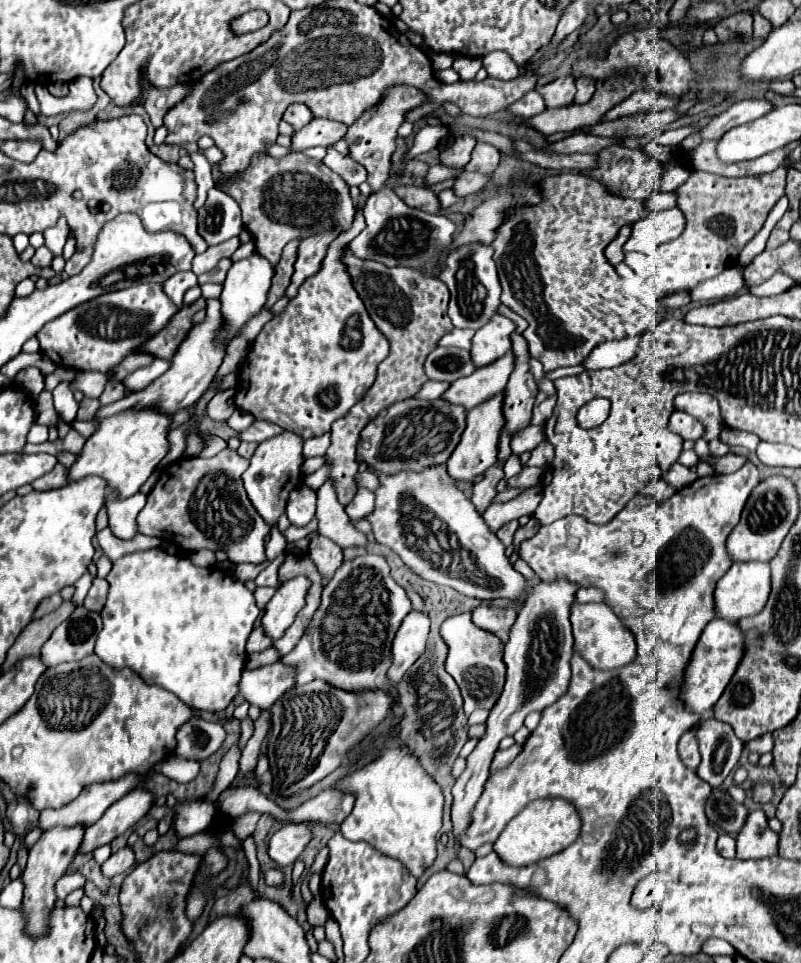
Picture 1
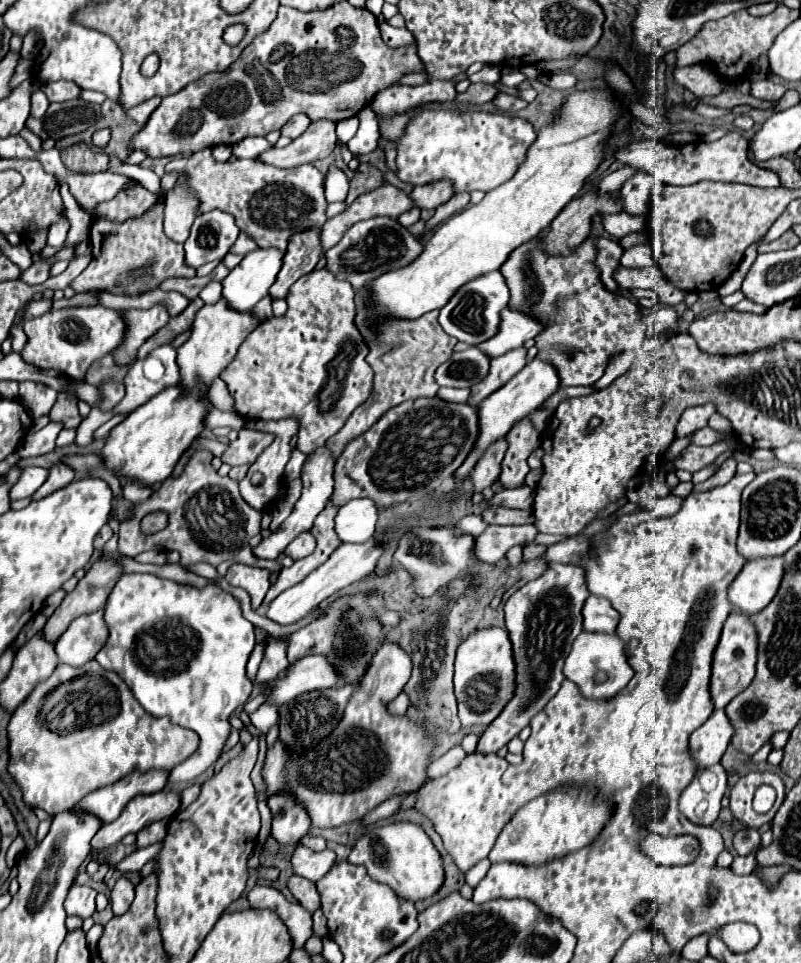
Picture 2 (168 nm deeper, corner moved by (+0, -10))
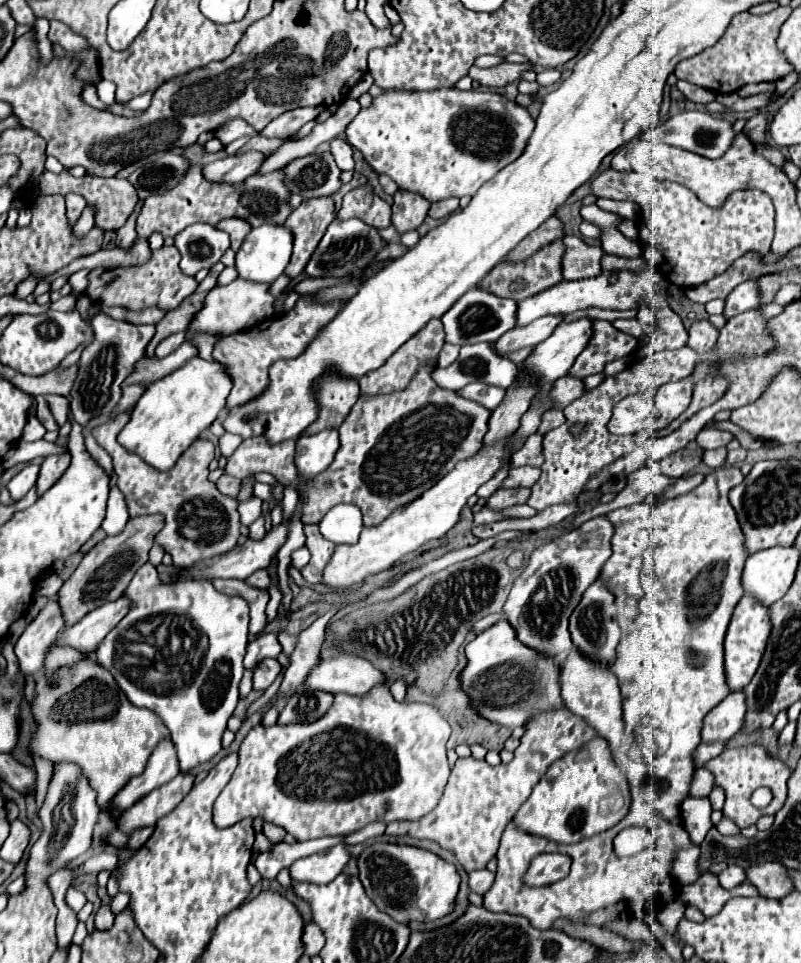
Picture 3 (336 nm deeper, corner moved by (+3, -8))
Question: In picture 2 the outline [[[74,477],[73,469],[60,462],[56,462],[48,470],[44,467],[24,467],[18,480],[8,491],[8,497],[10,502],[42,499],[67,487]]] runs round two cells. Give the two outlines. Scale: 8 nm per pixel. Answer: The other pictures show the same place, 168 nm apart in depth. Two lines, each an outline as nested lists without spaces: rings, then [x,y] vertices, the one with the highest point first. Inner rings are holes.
[[[56,462],[48,469],[48,479],[43,483],[39,490],[32,495],[32,500],[45,498],[51,493],[56,493],[62,487],[67,487],[74,480],[75,473],[71,467],[67,467],[64,463]]]
[[[24,467],[18,480],[16,480],[8,491],[10,502],[31,499],[35,491],[39,490],[47,479],[48,470],[44,469],[44,467]]]

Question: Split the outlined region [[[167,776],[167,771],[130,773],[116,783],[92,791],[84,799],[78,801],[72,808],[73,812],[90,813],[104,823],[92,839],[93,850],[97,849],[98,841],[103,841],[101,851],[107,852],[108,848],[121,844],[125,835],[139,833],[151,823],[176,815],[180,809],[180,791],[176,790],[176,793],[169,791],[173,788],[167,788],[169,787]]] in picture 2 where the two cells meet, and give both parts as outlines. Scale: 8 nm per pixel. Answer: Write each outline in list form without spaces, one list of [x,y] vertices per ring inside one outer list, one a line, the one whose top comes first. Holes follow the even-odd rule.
[[[167,771],[134,772],[116,783],[100,787],[81,799],[73,812],[90,813],[102,823],[109,824],[119,818],[131,799],[141,794],[158,793],[169,787]]]
[[[173,788],[137,795],[131,799],[118,819],[103,824],[94,835],[91,843],[93,850],[97,849],[98,841],[103,841],[101,851],[107,852],[108,848],[121,844],[125,835],[139,833],[151,823],[176,815],[180,809],[180,791],[176,790],[176,793],[173,793],[170,789]]]

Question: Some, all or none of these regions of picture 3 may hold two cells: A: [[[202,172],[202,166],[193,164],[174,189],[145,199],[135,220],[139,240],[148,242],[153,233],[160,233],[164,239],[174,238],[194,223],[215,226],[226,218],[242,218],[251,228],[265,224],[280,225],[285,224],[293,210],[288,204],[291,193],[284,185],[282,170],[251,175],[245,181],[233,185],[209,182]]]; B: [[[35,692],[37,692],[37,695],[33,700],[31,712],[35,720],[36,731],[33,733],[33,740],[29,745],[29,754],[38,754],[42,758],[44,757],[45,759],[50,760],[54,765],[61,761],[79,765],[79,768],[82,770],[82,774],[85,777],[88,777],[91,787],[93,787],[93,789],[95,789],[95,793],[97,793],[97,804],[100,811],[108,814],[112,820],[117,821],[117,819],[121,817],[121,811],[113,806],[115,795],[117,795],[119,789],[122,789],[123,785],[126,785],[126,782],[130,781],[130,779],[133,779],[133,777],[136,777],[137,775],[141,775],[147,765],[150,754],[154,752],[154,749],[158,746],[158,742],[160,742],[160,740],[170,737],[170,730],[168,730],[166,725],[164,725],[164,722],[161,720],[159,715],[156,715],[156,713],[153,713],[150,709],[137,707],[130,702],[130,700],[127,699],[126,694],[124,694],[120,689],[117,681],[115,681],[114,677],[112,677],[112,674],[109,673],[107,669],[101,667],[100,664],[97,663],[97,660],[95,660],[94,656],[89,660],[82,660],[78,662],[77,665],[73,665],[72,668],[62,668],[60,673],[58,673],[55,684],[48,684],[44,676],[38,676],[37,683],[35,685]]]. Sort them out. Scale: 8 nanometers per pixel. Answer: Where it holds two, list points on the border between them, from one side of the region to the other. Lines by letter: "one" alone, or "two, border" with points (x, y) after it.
A: one
B: one

